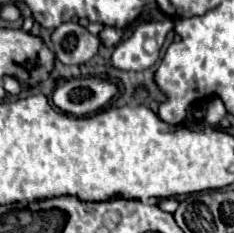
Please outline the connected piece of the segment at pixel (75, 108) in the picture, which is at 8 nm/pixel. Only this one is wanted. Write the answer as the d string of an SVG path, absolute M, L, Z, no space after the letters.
M74 77L52 93L52 103L72 117L86 117L104 109L118 95L118 87L104 77Z

